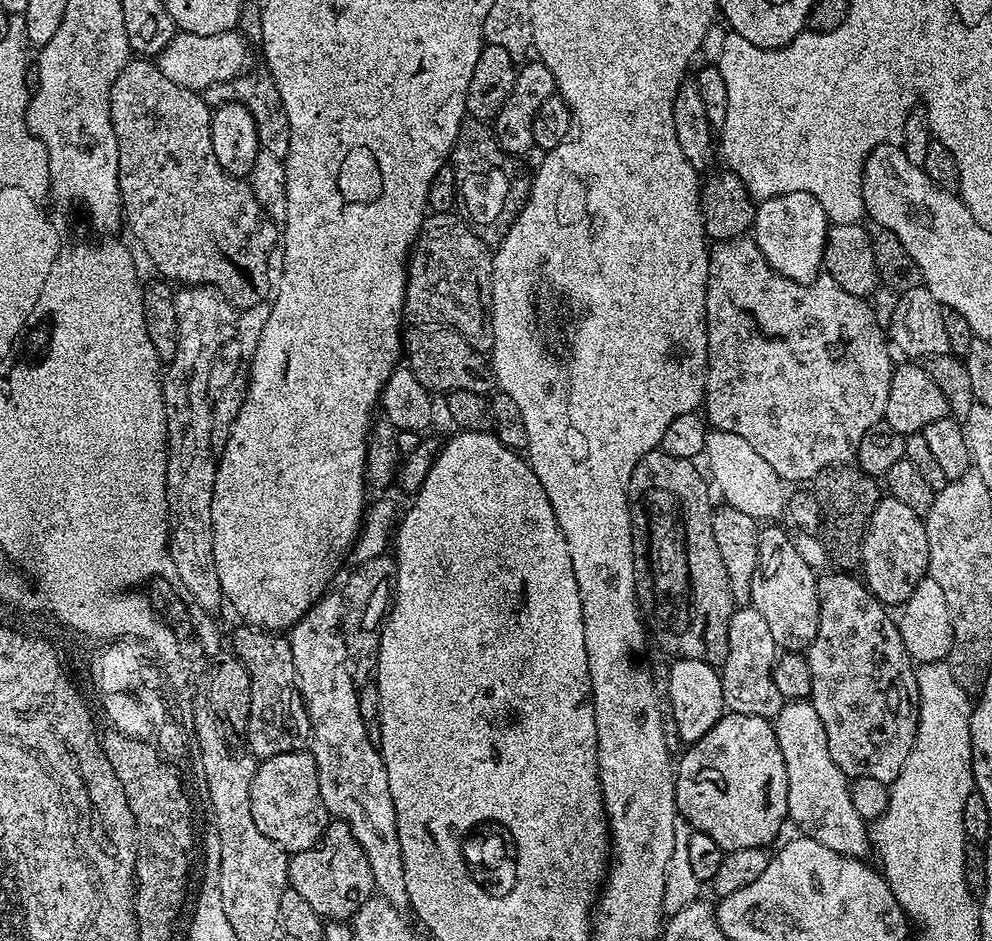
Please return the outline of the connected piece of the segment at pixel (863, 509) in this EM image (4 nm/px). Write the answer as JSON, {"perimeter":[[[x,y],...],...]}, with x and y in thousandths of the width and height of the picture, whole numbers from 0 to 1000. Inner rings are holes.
{"perimeter":[[[848,491],[838,497],[829,498],[818,511],[817,519],[824,535],[827,536],[827,552],[829,554],[825,570],[830,575],[834,594],[844,599],[844,605],[859,610],[868,603],[867,590],[871,563],[875,560],[875,552],[883,535],[889,530],[889,519],[882,509],[870,502],[865,495],[859,497],[855,491]]]}

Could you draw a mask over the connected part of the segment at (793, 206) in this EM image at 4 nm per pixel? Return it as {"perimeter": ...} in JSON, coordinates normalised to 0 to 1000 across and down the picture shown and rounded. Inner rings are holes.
{"perimeter":[[[797,204],[796,206],[767,211],[762,217],[762,231],[756,247],[761,254],[764,266],[768,266],[768,274],[772,274],[772,278],[780,288],[805,302],[818,302],[824,293],[828,292],[831,284],[831,262],[836,241],[835,228],[833,223],[829,223],[825,210],[821,210],[815,204]]]}

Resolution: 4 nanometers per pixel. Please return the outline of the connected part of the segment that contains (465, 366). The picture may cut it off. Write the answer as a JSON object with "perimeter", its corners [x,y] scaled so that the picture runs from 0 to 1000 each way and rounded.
{"perimeter":[[[425,344],[412,348],[405,361],[405,378],[409,390],[421,402],[421,406],[429,413],[441,412],[445,419],[457,417],[460,412],[469,412],[488,423],[497,416],[498,401],[493,384],[479,374],[456,349],[446,349],[442,344]]]}

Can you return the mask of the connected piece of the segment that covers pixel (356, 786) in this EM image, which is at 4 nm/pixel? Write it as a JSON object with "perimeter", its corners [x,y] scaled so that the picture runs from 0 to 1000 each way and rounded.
{"perimeter":[[[344,632],[326,634],[319,639],[304,658],[291,668],[290,677],[293,687],[294,707],[297,712],[298,731],[306,744],[313,767],[310,797],[318,806],[319,817],[322,818],[321,833],[326,855],[334,868],[349,871],[357,891],[366,900],[373,925],[376,943],[382,951],[394,959],[401,966],[411,963],[409,950],[408,925],[405,919],[404,895],[401,893],[399,862],[396,848],[393,846],[392,827],[389,824],[388,810],[382,799],[382,794],[373,789],[370,776],[365,765],[362,748],[362,736],[352,714],[349,701],[353,699],[348,687],[344,665],[348,655],[347,640]]]}

